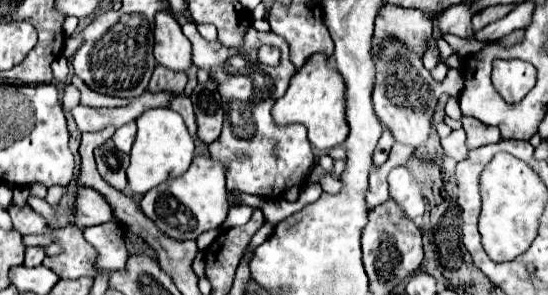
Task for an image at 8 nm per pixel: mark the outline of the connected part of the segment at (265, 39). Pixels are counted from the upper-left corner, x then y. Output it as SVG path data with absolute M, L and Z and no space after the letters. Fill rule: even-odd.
M193 21L183 25L183 33L193 43L193 65L199 69L207 69L209 77L217 83L221 101L225 101L223 133L215 143L209 145L209 155L211 159L217 159L219 163L227 167L227 189L229 191L237 189L237 191L267 197L267 199L281 199L285 191L289 191L291 187L303 187L301 183L305 183L307 173L315 165L315 155L309 145L307 129L305 125L299 123L279 129L273 125L273 117L271 117L273 103L287 91L289 79L297 71L295 65L289 61L287 41L275 33L259 33L257 29L249 27L243 49L235 53L235 49L225 49L219 41L213 41L213 43L205 41L199 35L197 25ZM261 45L275 45L281 49L279 67L265 67L257 61L257 49ZM235 55L241 55L253 71L261 71L263 75L267 75L269 85L255 87L251 73L227 71L227 63ZM237 153L243 153L243 157L239 159Z

